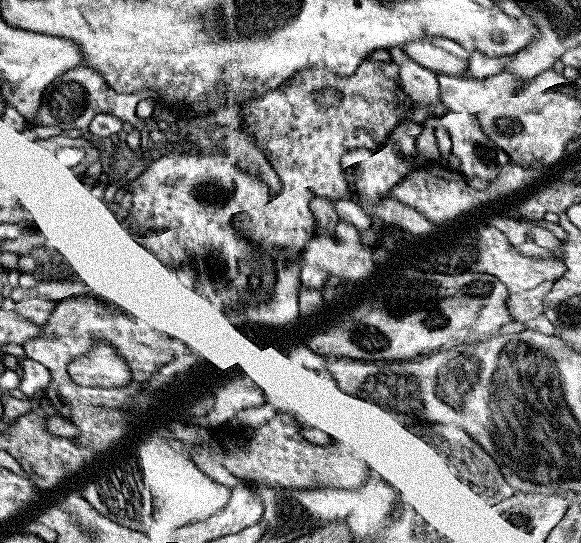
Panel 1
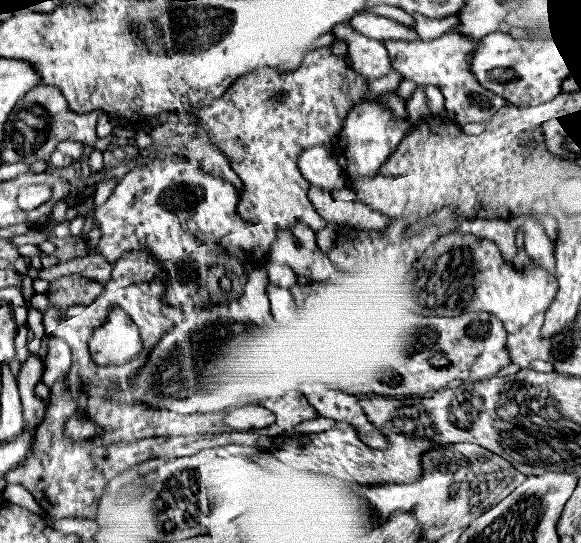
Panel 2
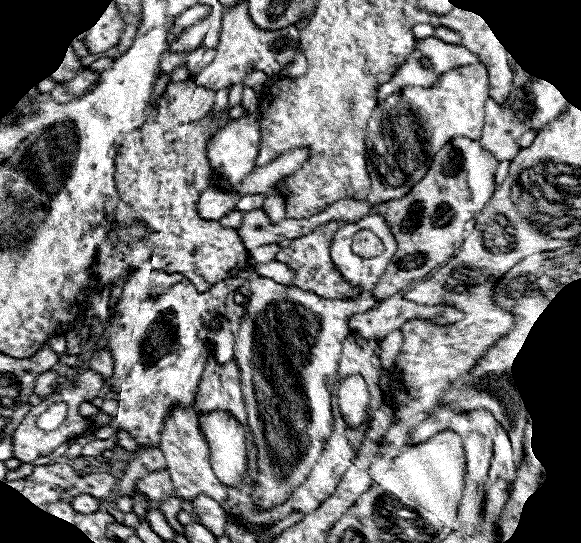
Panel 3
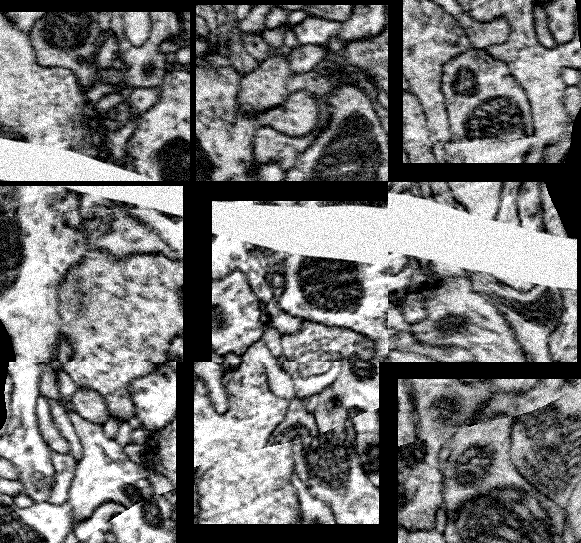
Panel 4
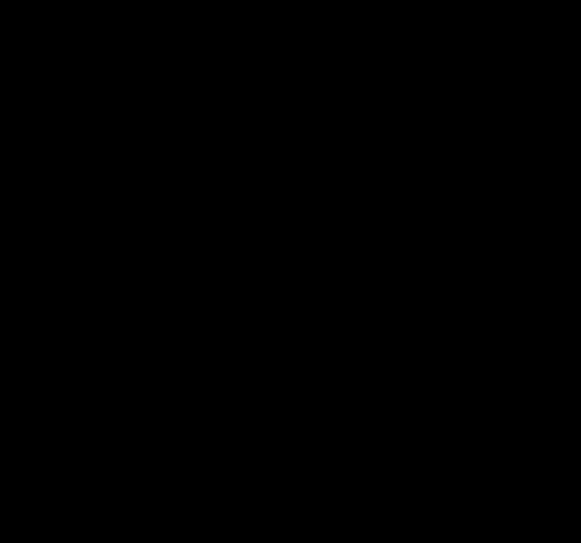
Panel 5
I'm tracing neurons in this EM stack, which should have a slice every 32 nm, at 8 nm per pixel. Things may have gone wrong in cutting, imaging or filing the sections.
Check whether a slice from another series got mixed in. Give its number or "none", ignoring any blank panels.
none

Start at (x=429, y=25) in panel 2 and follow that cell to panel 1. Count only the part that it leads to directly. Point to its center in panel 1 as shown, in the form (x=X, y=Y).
(x=478, y=66)

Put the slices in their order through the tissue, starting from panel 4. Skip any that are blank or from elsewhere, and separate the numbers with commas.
4, 3, 2, 1

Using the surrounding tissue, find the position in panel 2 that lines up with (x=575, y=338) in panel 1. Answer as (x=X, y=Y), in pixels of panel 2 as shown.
(x=567, y=370)

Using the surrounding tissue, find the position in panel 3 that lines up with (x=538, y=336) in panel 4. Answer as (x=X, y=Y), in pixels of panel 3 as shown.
(x=505, y=361)

